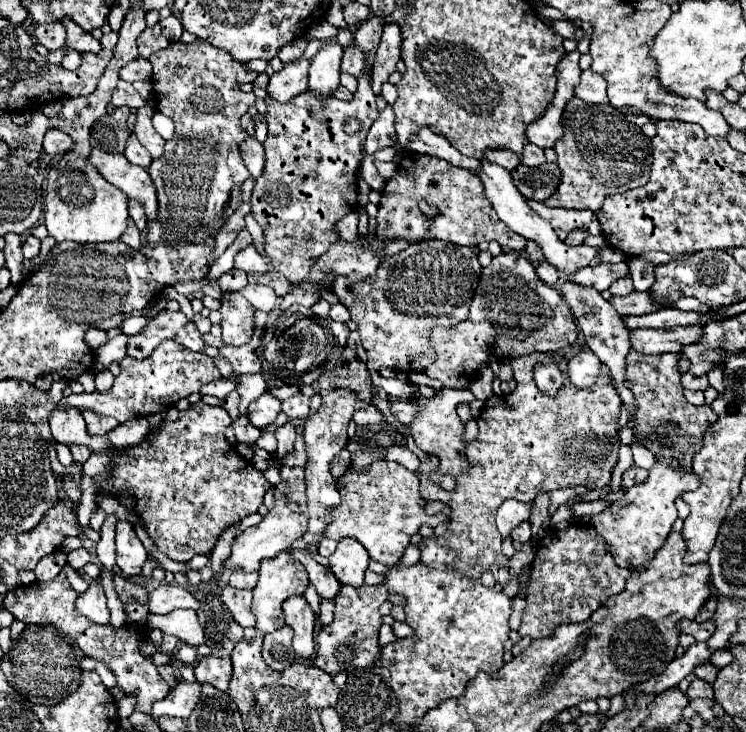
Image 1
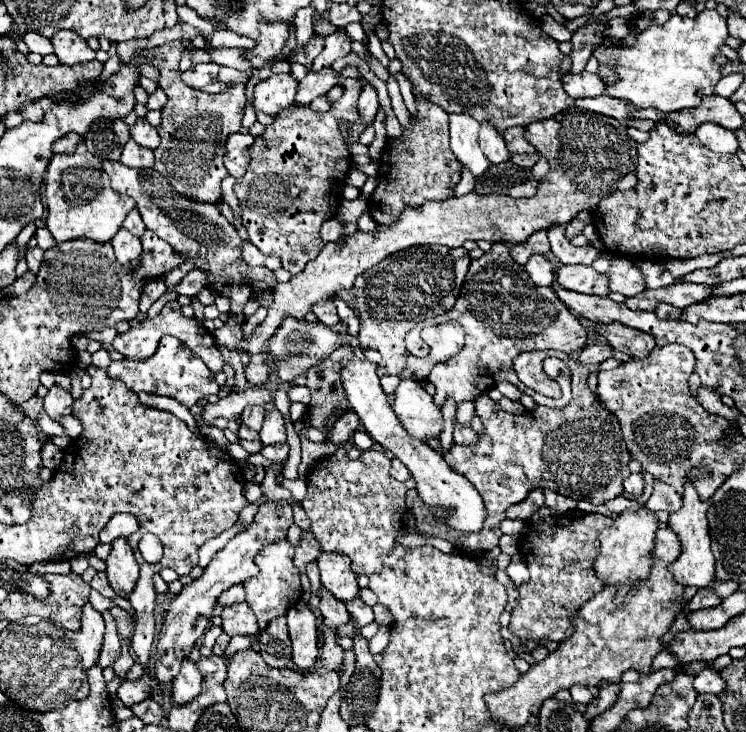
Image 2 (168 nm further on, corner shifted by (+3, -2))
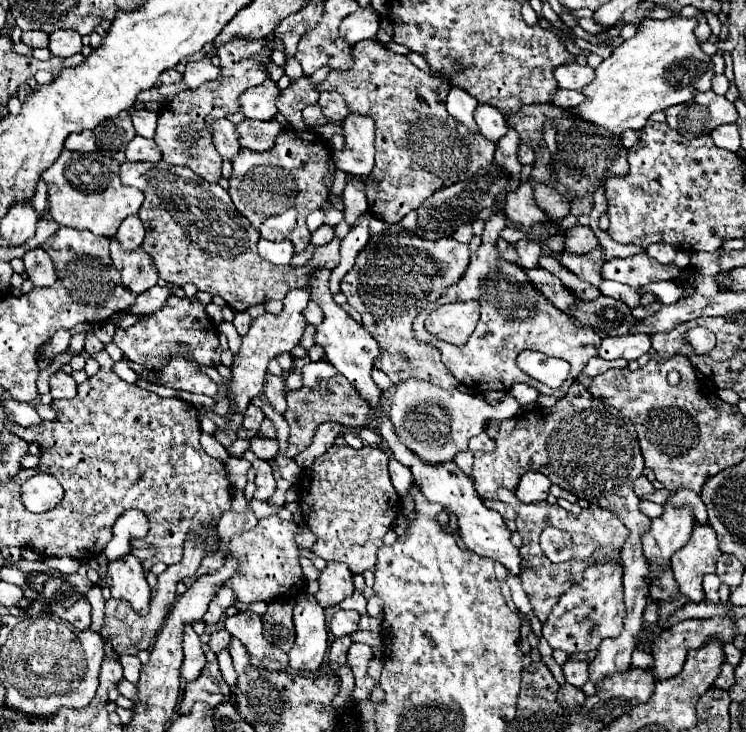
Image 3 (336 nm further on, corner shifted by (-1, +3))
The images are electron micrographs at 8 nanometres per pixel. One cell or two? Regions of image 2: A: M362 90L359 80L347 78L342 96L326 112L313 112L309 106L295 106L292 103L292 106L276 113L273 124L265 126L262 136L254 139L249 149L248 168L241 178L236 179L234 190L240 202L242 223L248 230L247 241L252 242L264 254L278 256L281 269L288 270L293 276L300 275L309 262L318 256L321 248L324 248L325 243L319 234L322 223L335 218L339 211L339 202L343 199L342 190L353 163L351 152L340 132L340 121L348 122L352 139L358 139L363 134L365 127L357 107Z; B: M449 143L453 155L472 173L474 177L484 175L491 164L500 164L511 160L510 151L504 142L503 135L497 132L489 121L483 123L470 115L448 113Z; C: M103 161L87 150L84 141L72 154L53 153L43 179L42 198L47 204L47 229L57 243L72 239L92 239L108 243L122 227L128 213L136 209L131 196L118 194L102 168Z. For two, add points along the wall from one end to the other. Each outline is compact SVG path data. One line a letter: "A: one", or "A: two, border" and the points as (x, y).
A: one
B: two, border (481, 123), (476, 136), (477, 143), (480, 150), (491, 163)
C: one

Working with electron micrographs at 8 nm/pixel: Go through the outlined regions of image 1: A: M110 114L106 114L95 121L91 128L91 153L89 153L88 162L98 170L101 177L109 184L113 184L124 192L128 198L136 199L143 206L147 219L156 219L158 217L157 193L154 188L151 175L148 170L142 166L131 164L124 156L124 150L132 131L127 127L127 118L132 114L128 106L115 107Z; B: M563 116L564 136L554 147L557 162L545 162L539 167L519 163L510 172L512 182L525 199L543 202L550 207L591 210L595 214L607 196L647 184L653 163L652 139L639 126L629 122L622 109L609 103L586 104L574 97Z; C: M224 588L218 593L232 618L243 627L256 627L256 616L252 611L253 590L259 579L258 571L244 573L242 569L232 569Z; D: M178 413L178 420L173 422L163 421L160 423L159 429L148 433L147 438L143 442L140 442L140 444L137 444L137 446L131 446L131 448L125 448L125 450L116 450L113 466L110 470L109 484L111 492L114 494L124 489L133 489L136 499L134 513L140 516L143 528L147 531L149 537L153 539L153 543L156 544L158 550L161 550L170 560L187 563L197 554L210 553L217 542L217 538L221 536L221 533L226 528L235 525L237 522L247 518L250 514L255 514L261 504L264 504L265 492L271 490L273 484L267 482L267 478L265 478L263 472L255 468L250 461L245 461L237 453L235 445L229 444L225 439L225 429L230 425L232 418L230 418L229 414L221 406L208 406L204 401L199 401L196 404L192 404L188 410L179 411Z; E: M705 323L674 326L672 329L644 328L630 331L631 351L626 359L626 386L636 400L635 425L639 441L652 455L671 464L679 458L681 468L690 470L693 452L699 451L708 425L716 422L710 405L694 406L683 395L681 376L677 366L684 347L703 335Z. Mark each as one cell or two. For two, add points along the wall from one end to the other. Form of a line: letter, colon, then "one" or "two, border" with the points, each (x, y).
A: two, border (92, 148), (97, 147), (104, 151), (123, 153)
B: two, border (555, 163), (558, 165), (561, 177), (557, 188), (545, 202)
C: two, border (226, 582), (239, 588), (251, 591)
D: one
E: two, border (631, 349), (644, 354), (664, 352), (680, 354)

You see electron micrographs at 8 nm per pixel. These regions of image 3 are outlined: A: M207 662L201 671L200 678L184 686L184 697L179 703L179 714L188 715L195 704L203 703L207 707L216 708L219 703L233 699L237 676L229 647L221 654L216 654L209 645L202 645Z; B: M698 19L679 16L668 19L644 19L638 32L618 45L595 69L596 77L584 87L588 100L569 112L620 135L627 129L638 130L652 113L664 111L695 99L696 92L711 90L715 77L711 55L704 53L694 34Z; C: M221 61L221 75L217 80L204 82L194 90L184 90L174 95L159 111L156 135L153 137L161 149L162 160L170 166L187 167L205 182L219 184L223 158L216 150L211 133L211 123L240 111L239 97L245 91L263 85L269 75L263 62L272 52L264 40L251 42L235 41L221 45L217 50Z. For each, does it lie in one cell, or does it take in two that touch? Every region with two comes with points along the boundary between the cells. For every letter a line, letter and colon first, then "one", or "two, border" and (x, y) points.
A: two, border (217, 654), (219, 671), (233, 695)
B: one
C: one

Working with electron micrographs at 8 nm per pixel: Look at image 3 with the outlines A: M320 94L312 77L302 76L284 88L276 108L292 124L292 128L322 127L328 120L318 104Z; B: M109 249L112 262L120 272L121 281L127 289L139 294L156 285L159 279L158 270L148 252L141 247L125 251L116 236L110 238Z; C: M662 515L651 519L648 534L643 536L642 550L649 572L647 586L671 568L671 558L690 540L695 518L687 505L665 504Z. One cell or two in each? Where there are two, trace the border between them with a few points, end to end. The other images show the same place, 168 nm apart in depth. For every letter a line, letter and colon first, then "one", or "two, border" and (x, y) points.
A: two, border (317, 104), (308, 104), (300, 112), (303, 121), (308, 126)
B: one
C: one

